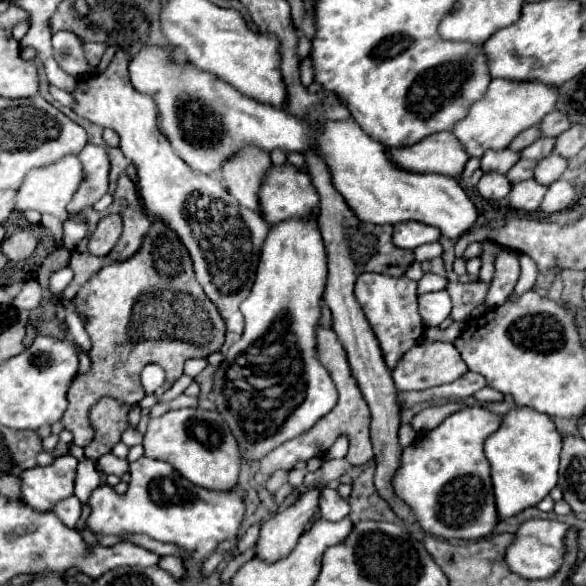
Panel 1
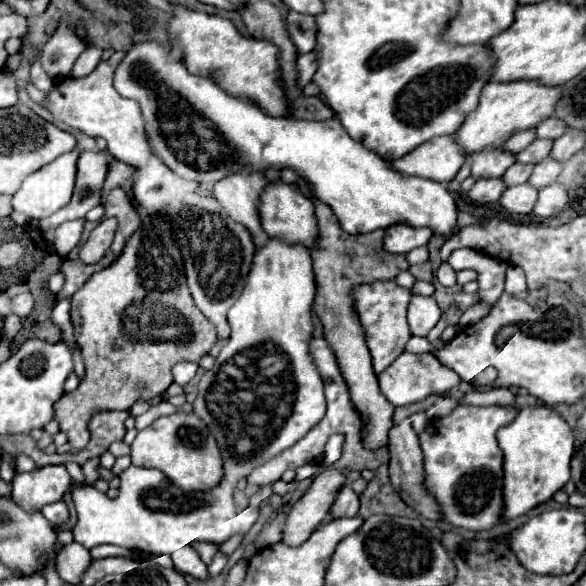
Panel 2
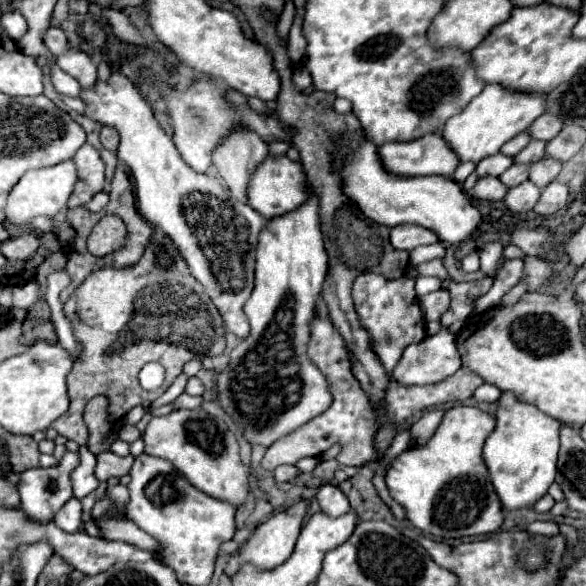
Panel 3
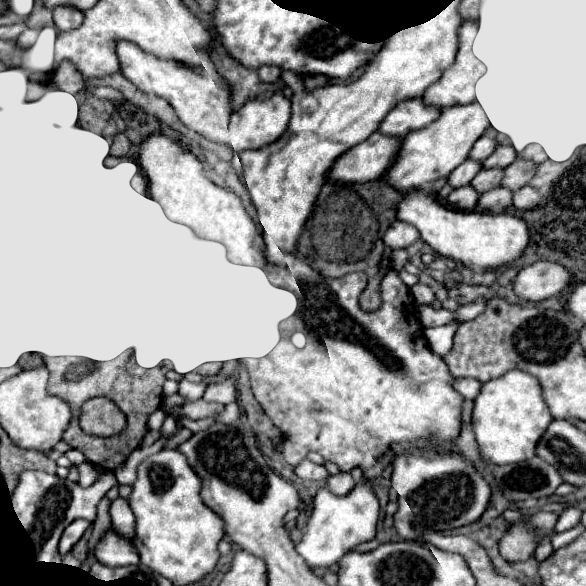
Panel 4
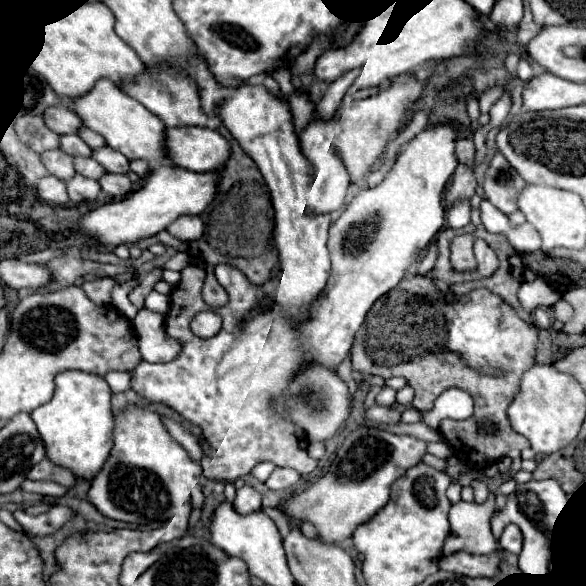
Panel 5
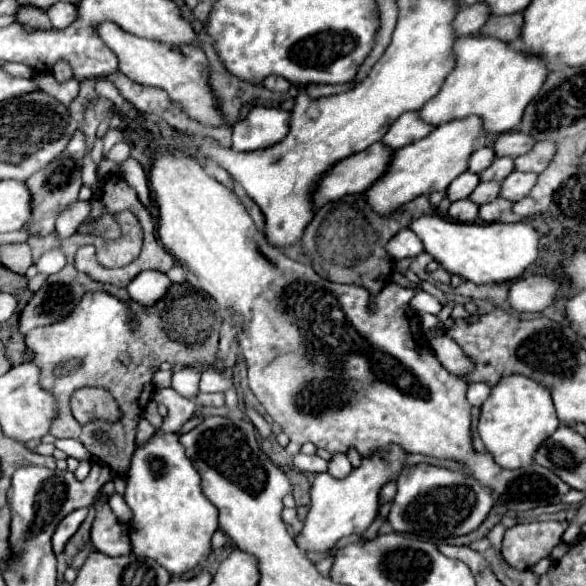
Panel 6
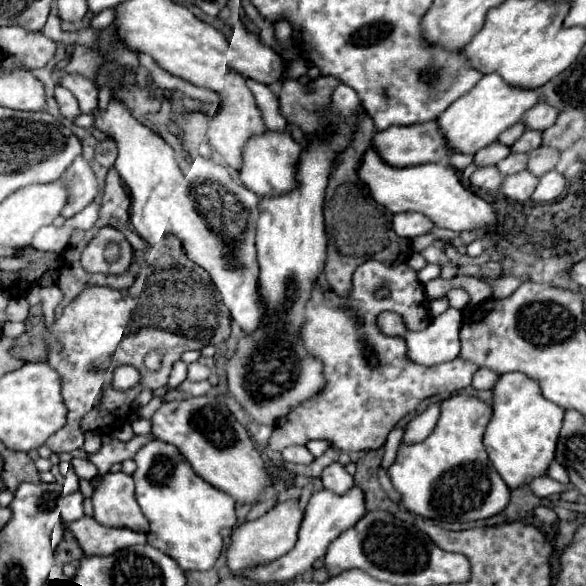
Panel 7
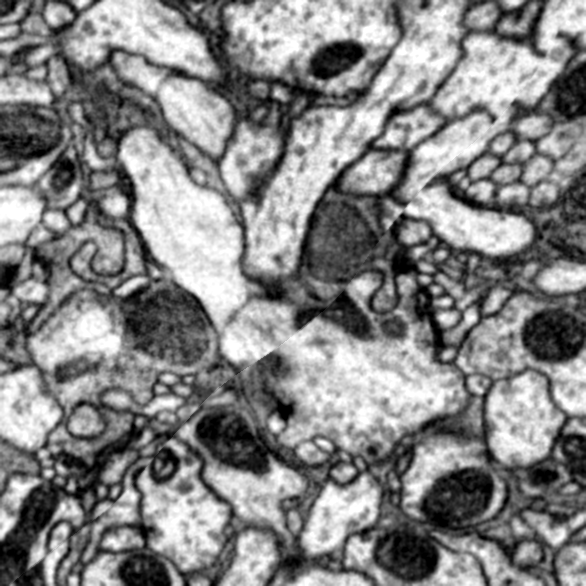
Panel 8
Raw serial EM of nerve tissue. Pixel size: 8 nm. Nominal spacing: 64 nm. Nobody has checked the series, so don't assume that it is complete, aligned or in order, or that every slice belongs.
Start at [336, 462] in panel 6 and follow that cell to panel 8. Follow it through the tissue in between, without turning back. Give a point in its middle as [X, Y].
[344, 473]

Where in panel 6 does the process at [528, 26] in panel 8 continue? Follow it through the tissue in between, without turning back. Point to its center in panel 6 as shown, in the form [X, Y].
[508, 28]

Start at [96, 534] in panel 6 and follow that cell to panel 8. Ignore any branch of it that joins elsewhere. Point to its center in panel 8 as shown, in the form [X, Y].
[125, 539]

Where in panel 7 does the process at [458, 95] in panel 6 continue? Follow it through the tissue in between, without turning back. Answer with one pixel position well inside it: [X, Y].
[525, 41]

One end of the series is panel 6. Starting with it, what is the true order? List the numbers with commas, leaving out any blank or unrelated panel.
6, 4, 8, 5, 7, 3, 1, 2

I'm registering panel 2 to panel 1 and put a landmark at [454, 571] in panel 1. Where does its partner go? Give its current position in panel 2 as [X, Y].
[466, 563]

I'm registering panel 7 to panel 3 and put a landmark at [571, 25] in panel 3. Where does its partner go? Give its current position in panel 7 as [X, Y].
[575, 11]

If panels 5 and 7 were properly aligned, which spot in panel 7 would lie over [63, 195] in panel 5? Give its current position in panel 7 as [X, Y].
[532, 194]

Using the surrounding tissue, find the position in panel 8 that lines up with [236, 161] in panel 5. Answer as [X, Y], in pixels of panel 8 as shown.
[346, 184]

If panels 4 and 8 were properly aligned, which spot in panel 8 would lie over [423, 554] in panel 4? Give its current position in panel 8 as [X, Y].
[428, 536]

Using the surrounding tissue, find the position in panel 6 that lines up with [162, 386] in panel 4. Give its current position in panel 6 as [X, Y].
[158, 378]

